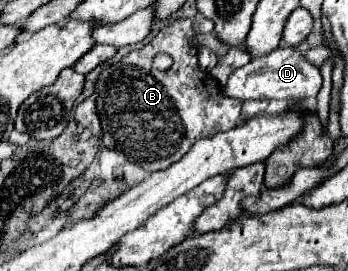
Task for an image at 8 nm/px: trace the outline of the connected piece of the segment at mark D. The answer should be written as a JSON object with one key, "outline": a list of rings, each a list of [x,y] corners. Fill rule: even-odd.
{"outline":[[[283,47],[275,49],[273,53],[265,57],[255,57],[245,67],[235,69],[229,75],[227,85],[223,87],[223,95],[239,101],[249,99],[277,99],[277,101],[297,101],[307,99],[309,103],[315,101],[317,89],[321,89],[321,73],[317,73],[317,67],[311,65],[295,47]]]}

